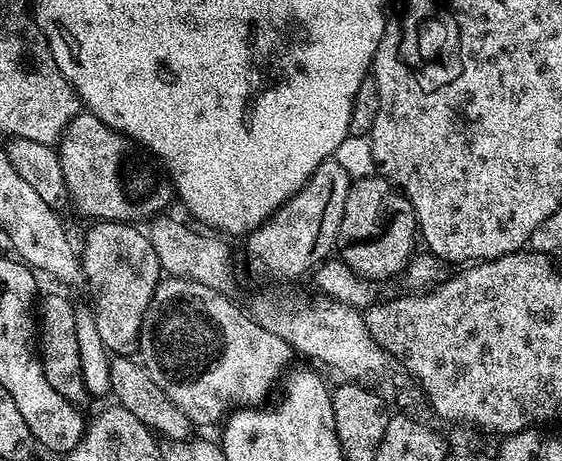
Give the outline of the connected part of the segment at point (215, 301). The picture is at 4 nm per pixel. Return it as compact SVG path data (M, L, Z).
M162 278L147 305L138 334L137 351L141 366L147 369L151 381L155 381L155 385L159 385L159 389L163 389L163 393L167 393L167 397L171 397L171 401L183 409L190 423L198 428L217 422L220 424L234 409L264 404L268 400L265 398L269 390L284 373L289 358L295 355L283 337L258 325L252 314L244 310L241 312L225 295L228 294L211 289L199 281Z

